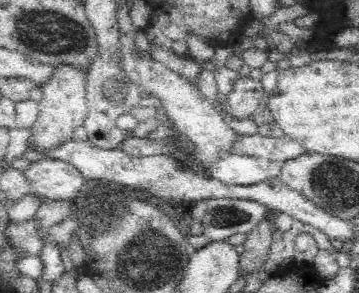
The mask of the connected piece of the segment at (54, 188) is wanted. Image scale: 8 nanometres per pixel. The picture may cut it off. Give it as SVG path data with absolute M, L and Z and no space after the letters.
M50 157L33 162L25 170L25 176L33 192L46 199L70 201L72 204L82 197L80 188L86 181L75 166Z

